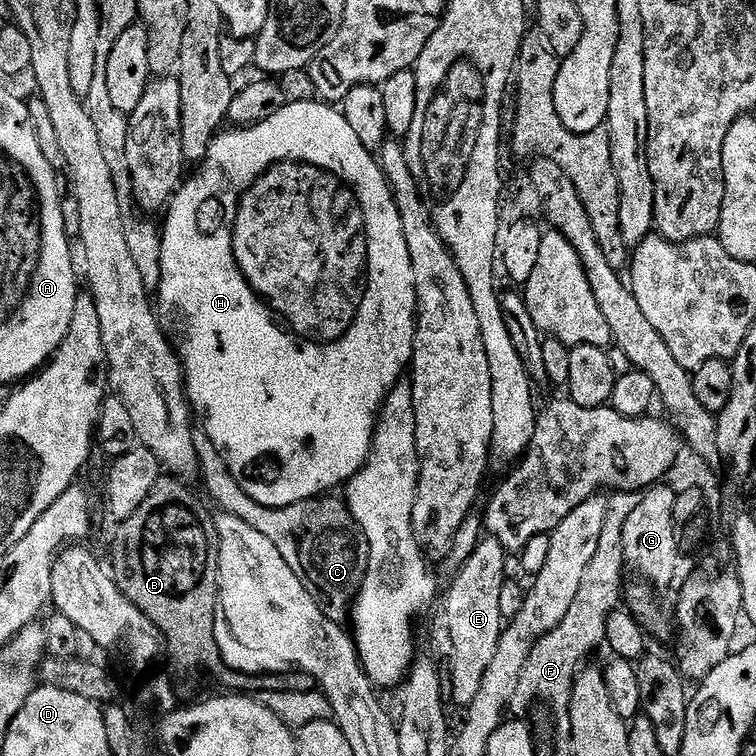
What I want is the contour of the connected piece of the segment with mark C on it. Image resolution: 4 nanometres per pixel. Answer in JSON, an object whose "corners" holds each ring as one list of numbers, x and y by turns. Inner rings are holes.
{"corners":[[204,431,196,432,194,446,200,459,199,479,204,479,205,490,221,504,219,507,223,511,242,518,244,522,254,526,262,534,266,534,278,546,278,552,286,558,289,566,300,573,304,583,311,588,313,596,320,601,320,606,324,609,325,614,337,622,343,621,349,615,352,605,356,602,356,595,360,593,360,588,364,585,364,579,368,573,368,563,372,557,368,552,366,534,354,518,352,511,349,510,347,503,343,499,335,500,335,495,325,494,316,497,315,500,294,502,285,508,267,508,254,502,254,498,250,498,246,494,246,490,242,490,240,481,232,477,222,454,218,454,214,442,210,442,210,438]]}

